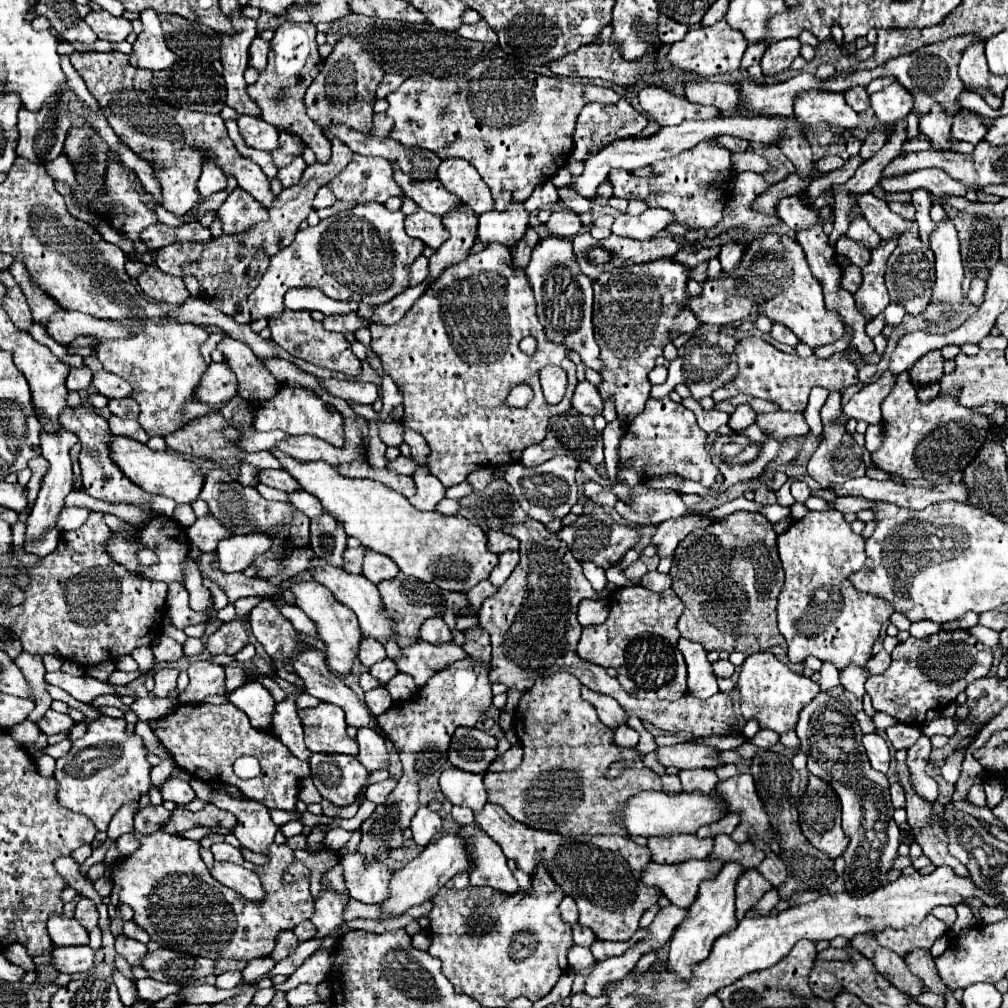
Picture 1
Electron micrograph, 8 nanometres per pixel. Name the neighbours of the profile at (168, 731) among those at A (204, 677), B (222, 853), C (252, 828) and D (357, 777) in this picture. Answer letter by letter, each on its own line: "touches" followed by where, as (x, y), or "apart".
A: touches (192, 702)
B: apart
C: touches (258, 801)
D: touches (310, 768)

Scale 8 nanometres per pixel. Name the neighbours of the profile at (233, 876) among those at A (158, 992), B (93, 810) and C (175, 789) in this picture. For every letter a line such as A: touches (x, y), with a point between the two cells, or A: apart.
A: apart
B: apart
C: apart

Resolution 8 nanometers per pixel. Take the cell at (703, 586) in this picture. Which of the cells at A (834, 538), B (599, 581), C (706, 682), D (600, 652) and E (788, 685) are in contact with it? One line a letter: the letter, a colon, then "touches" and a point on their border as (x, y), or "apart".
A: touches (779, 594)
B: apart
C: touches (695, 641)
D: touches (682, 611)
E: touches (764, 651)

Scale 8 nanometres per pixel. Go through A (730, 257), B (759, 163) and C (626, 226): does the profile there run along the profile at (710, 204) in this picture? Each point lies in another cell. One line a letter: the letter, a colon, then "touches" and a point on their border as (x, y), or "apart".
A: apart
B: touches (731, 163)
C: touches (664, 209)

